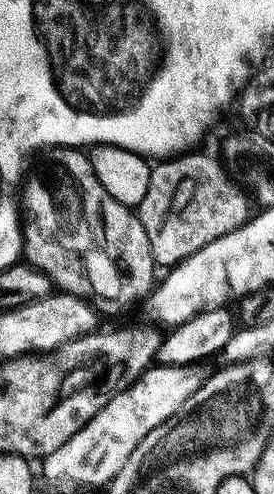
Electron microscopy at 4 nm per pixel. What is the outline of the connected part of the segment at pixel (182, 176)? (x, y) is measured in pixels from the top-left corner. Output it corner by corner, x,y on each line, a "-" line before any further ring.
180,153
157,162
150,173
146,197
142,197
138,208
156,265
176,265
210,241
238,229
250,218
249,200
246,197
244,200
218,172
212,171
214,165
206,156
192,154

